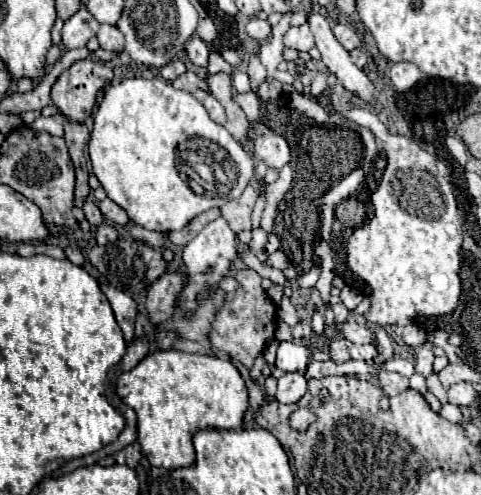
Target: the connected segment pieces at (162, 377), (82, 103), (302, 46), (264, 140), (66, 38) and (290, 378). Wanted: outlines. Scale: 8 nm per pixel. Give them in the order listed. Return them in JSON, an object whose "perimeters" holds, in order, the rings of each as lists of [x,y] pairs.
{"perimeters":[[[[155,350],[145,356],[133,370],[123,372],[117,378],[117,396],[135,410],[137,414],[137,442],[141,452],[153,466],[163,466],[167,470],[191,466],[195,450],[191,438],[203,428],[239,428],[243,414],[247,410],[247,386],[239,370],[231,360],[209,356],[209,354],[187,354],[179,350]]],[[[97,58],[73,62],[53,84],[51,102],[71,122],[85,122],[91,116],[99,90],[113,82],[113,70]]],[[[303,24],[299,28],[291,26],[285,34],[285,46],[295,48],[299,52],[309,52],[315,46],[315,36],[313,36],[309,24]]],[[[275,132],[255,138],[253,148],[255,148],[255,156],[263,160],[265,166],[271,166],[271,168],[283,168],[291,160],[285,138]]],[[[81,8],[77,14],[73,14],[65,22],[65,26],[61,30],[63,46],[67,50],[71,50],[71,48],[85,48],[89,38],[93,38],[97,34],[97,26],[99,26],[99,22],[89,14],[89,10]]],[[[291,372],[291,374],[283,374],[279,378],[275,398],[281,404],[295,404],[305,396],[305,392],[307,392],[307,378],[299,372]]]]}

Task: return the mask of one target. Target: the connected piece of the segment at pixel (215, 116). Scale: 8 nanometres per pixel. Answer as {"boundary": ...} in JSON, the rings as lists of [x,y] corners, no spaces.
{"boundary":[[[199,92],[197,98],[199,98],[199,102],[205,106],[205,110],[209,112],[211,120],[215,120],[217,124],[225,124],[225,110],[223,110],[223,106],[213,98],[213,94],[209,94],[209,92]]]}

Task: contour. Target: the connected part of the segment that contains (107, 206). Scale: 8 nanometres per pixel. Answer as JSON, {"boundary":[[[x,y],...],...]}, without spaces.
{"boundary":[[[105,198],[103,202],[99,202],[99,210],[103,212],[105,220],[107,220],[107,222],[111,222],[111,224],[125,226],[125,224],[129,222],[129,218],[127,218],[125,210],[121,210],[121,208],[119,208],[113,200],[109,200],[109,198]]]}

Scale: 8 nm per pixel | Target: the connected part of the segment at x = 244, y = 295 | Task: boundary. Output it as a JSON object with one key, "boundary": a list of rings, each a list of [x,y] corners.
{"boundary":[[[249,268],[237,270],[233,278],[239,282],[239,288],[231,296],[227,296],[223,308],[215,314],[215,320],[211,322],[211,330],[209,330],[209,342],[215,352],[223,352],[231,360],[241,362],[245,368],[251,370],[255,358],[261,356],[267,344],[275,338],[277,306],[263,290],[261,276],[255,270]]]}

